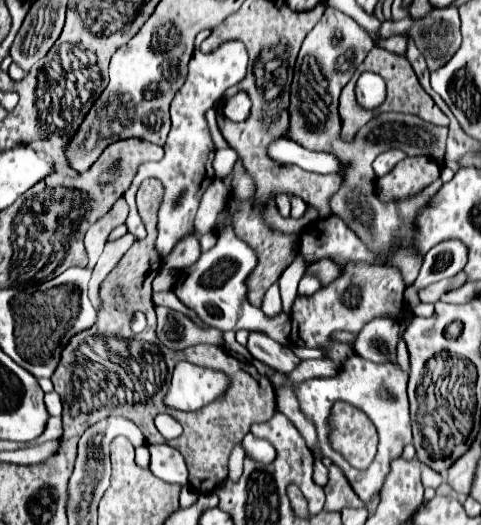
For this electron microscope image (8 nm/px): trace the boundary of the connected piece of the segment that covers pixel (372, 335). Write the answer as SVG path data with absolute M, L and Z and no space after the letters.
M375 320L359 332L355 342L355 354L373 362L395 360L397 340L399 340L397 320Z

